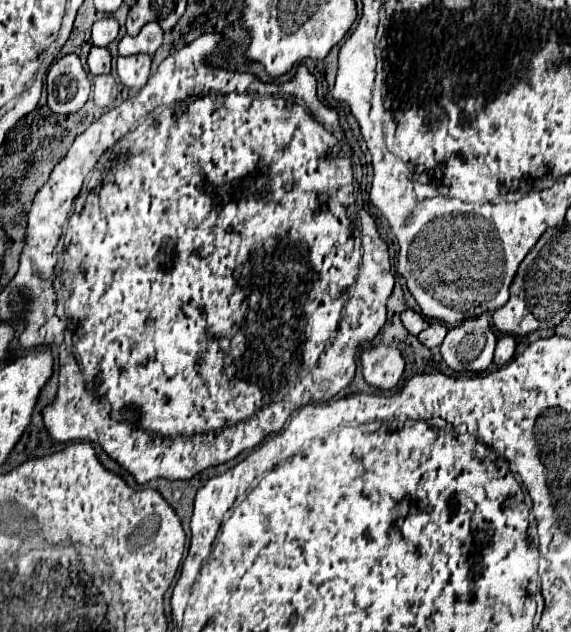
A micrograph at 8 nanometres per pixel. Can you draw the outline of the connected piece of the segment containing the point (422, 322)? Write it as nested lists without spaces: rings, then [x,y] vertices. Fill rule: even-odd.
[[[405,309],[405,311],[401,313],[401,321],[403,321],[405,329],[407,329],[411,335],[419,335],[423,329],[429,327],[429,321],[427,321],[421,313],[417,313],[417,311],[413,311],[413,309]]]

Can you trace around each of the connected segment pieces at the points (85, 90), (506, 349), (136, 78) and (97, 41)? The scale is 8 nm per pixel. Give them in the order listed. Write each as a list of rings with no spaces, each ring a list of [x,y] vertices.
[[[75,53],[57,59],[47,73],[49,107],[57,115],[79,111],[89,97],[89,79]]]
[[[511,335],[509,337],[501,337],[499,343],[497,343],[497,349],[495,349],[493,363],[497,367],[501,367],[501,365],[505,365],[513,357],[513,353],[515,353],[515,339]]]
[[[131,55],[131,57],[119,57],[117,59],[117,73],[125,87],[139,91],[147,81],[151,73],[151,57],[149,55]]]
[[[105,17],[93,25],[93,35],[91,35],[93,45],[107,47],[111,41],[117,39],[117,33],[119,33],[119,23],[113,17]]]

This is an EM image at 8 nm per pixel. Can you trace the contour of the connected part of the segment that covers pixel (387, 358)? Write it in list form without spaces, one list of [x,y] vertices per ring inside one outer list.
[[[377,345],[369,351],[363,351],[361,365],[365,381],[377,389],[393,389],[405,369],[401,353],[385,345]]]

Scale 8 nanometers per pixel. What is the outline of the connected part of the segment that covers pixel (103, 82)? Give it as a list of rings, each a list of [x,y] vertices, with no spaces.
[[[97,75],[93,79],[93,99],[95,99],[95,105],[105,109],[105,107],[111,107],[117,99],[119,91],[117,91],[117,83],[111,75]]]

